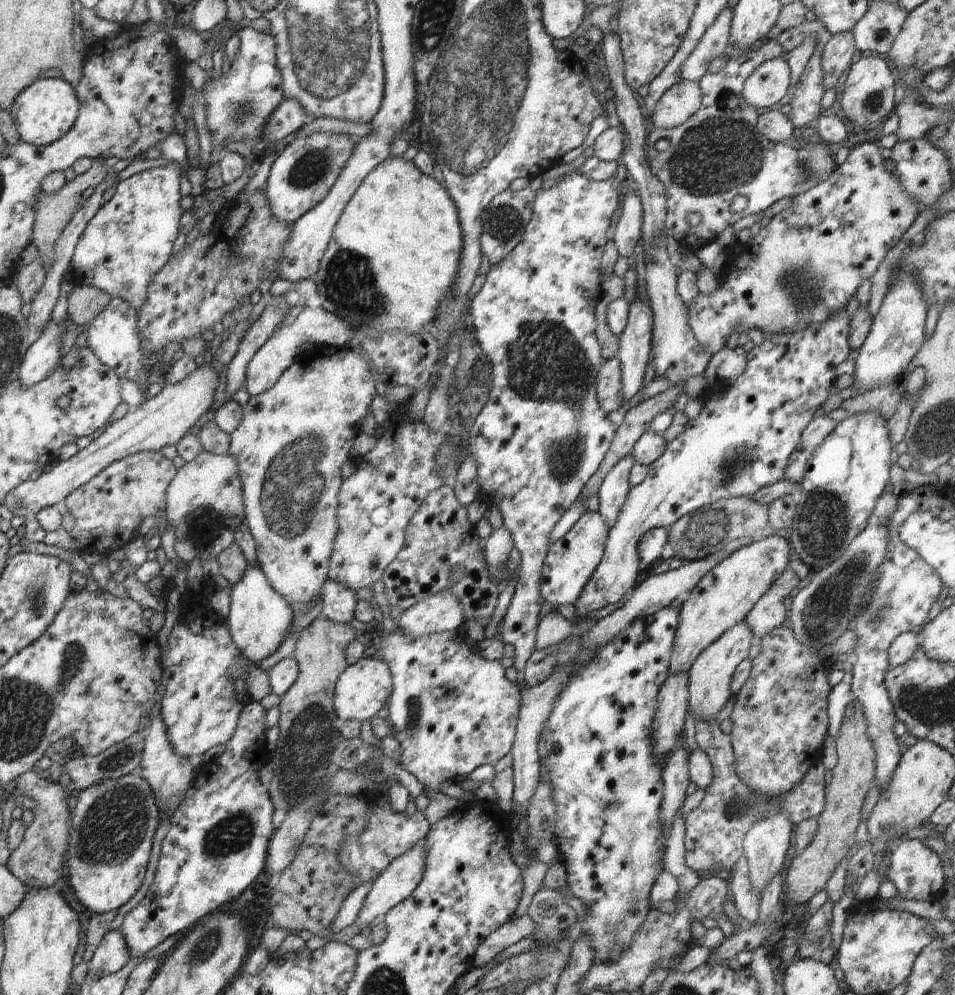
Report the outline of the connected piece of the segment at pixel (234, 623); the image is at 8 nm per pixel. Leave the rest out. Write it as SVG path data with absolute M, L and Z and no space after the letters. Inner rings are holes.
M249 563L240 582L231 586L230 601L230 612L226 619L231 639L244 659L248 659L250 664L260 666L260 662L274 654L290 634L294 610L270 586L262 569Z

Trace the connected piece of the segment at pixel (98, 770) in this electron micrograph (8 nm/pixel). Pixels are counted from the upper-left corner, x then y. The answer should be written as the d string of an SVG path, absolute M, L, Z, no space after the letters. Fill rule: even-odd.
M136 731L126 740L113 744L96 756L68 759L65 762L68 777L79 792L106 779L117 779L139 768L145 745L142 731Z

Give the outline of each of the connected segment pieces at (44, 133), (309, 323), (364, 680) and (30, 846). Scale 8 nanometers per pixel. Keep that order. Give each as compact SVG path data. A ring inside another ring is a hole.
M61 77L34 81L16 96L9 111L22 142L41 147L56 142L72 128L79 108L80 103L75 89Z
M306 306L298 312L298 316L286 320L284 324L276 328L272 336L256 351L248 363L244 387L251 397L272 388L280 375L290 368L296 357L300 356L298 347L304 342L311 342L315 346L344 347L347 341L354 338L358 338L358 334L348 321L320 307L311 309Z
M376 656L362 657L357 663L347 665L336 681L333 696L335 713L341 722L351 720L361 723L363 720L371 720L382 710L393 686L391 670L384 660Z
M35 771L22 774L18 778L17 784L17 788L23 795L36 802L36 810L34 810L34 820L26 828L22 842L10 854L7 863L8 870L27 889L42 886L53 887L63 875L64 853L68 850L72 814L66 801L69 793L58 782L52 782L50 779L46 780Z

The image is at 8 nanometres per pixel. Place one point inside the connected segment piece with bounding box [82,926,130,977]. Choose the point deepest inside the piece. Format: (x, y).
(111, 955)

